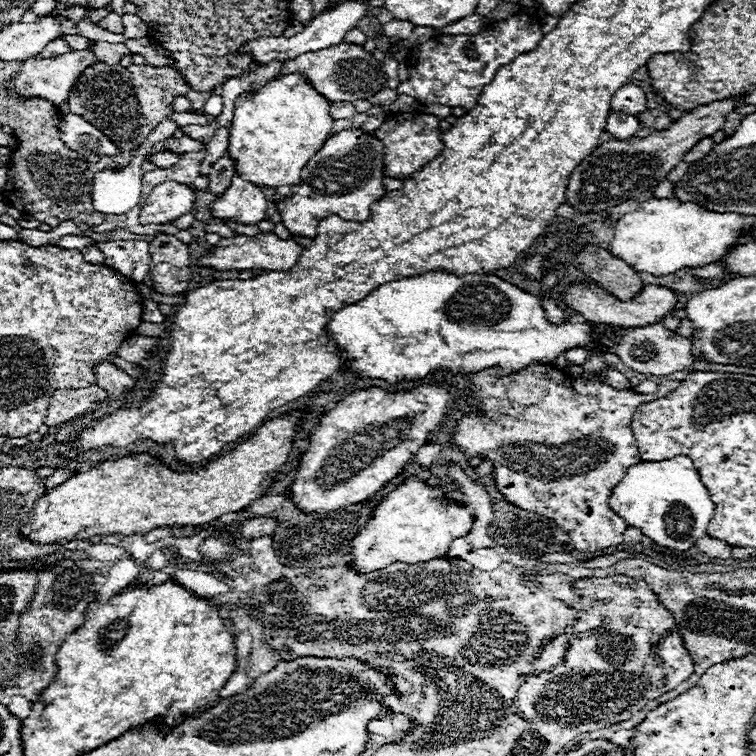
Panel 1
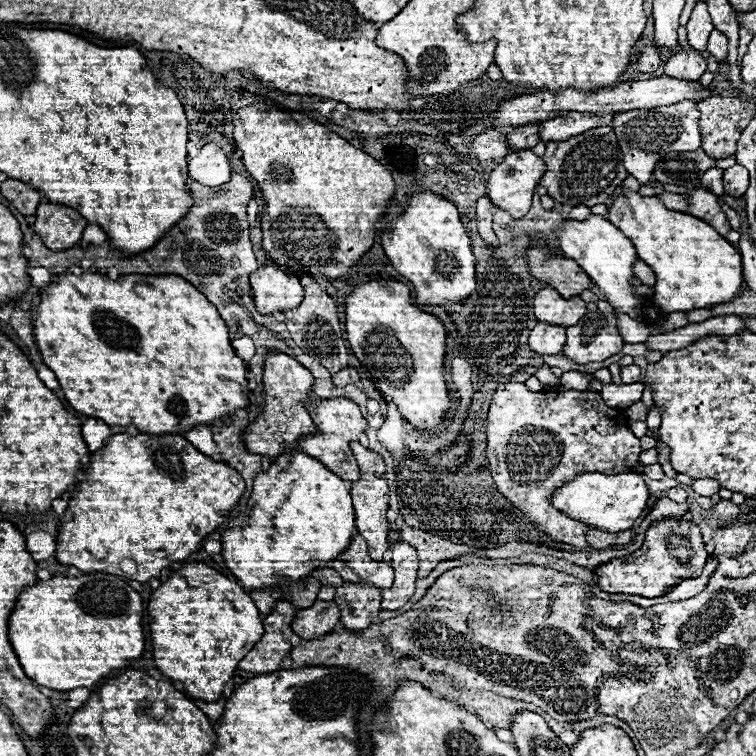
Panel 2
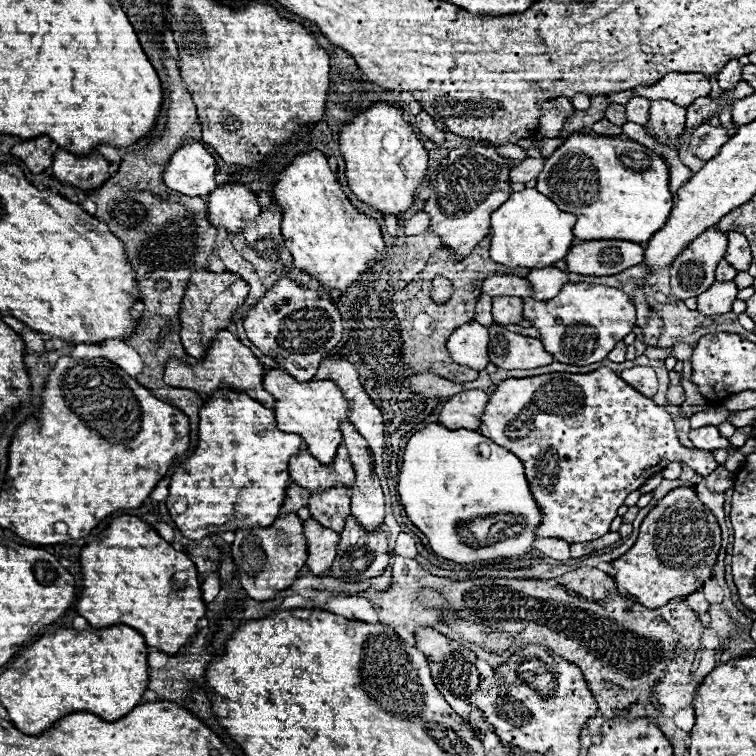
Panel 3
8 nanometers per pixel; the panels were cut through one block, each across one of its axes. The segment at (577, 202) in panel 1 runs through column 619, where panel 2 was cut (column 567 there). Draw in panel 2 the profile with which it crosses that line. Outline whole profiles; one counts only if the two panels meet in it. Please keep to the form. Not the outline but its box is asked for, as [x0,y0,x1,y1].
[540,126,628,208]

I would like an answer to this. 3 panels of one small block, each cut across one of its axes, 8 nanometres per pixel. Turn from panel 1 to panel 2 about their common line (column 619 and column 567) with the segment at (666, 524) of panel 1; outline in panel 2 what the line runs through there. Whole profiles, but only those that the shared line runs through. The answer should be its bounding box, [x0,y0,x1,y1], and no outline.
[552,472,650,530]

